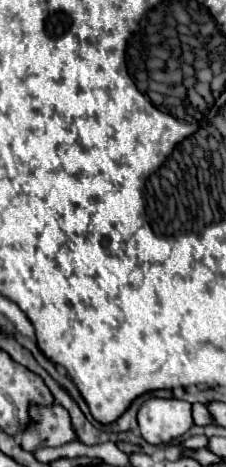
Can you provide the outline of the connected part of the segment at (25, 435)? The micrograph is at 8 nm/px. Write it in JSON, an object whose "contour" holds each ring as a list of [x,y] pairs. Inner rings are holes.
{"contour":[[[32,405],[30,421],[22,431],[22,435],[18,437],[18,443],[26,451],[36,451],[42,447],[58,447],[74,439],[76,435],[70,425],[70,415],[64,407]]]}

